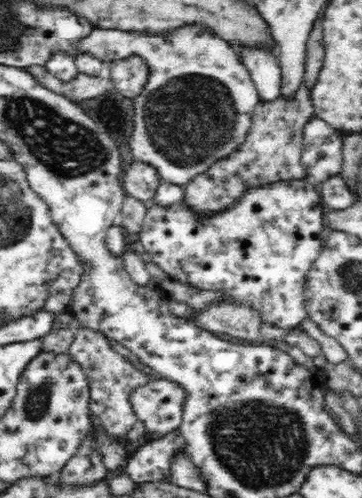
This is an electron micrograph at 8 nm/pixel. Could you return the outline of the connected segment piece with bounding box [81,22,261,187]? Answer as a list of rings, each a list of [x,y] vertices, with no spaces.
[[[186,22],[160,34],[98,28],[81,42],[81,47],[88,55],[100,61],[112,62],[136,56],[146,63],[146,84],[132,98],[131,110],[134,110],[134,114],[128,144],[134,161],[154,167],[160,183],[182,187],[197,174],[208,170],[218,159],[238,150],[246,140],[256,105],[261,101],[258,88],[248,69],[242,65],[236,46],[216,34],[216,30],[206,22]]]

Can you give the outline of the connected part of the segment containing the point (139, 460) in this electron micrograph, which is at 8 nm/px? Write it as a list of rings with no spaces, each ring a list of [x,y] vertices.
[[[178,432],[150,438],[130,456],[126,472],[132,481],[149,481],[168,477],[168,461],[171,452],[184,443]]]

